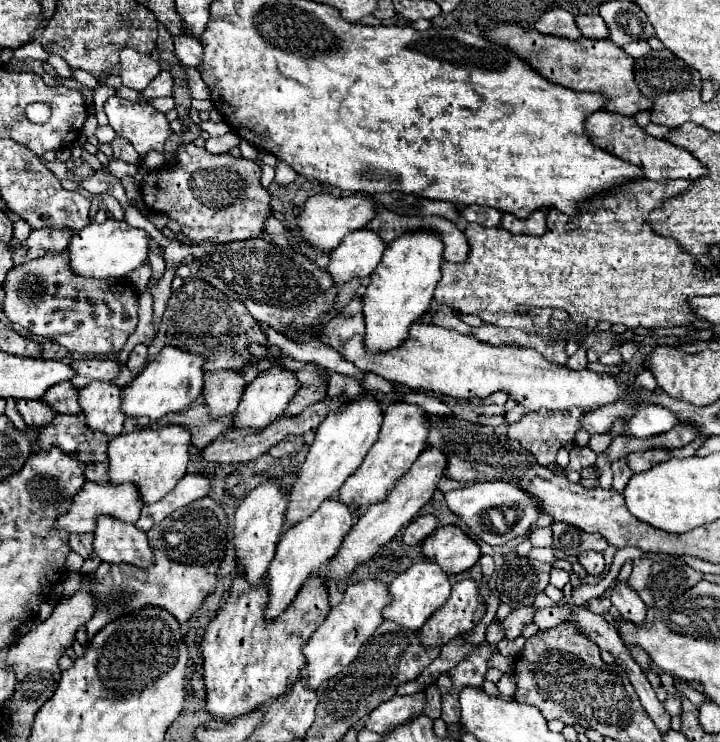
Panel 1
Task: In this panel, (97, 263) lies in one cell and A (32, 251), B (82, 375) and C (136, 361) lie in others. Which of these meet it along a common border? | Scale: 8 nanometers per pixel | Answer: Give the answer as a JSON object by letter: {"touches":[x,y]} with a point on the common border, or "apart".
{"A":{"touches":[69,241]},"B":"apart","C":"apart"}

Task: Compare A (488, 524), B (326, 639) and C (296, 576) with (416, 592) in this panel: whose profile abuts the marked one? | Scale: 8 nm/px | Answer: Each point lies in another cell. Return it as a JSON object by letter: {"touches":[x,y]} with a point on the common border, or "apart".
{"A":"apart","B":{"touches":[387,604]},"C":"apart"}

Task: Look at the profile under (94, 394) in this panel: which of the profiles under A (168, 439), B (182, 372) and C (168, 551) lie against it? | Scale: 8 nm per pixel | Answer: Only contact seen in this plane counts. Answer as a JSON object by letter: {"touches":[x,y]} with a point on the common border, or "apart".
{"A":{"touches":[117,435]},"B":{"touches":[120,406]},"C":"apart"}

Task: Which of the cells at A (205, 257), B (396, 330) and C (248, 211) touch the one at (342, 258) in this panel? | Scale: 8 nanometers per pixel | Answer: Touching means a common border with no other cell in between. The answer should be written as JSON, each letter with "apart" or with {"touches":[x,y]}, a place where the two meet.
{"A":{"touches":[331,277]},"B":{"touches":[379,260]},"C":"apart"}

